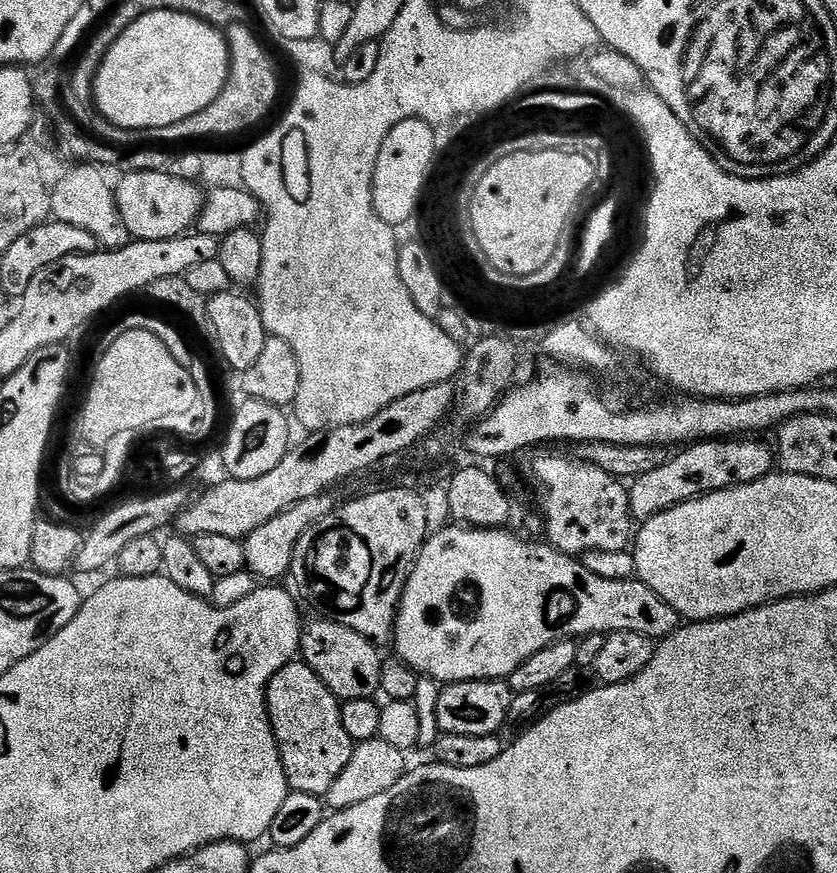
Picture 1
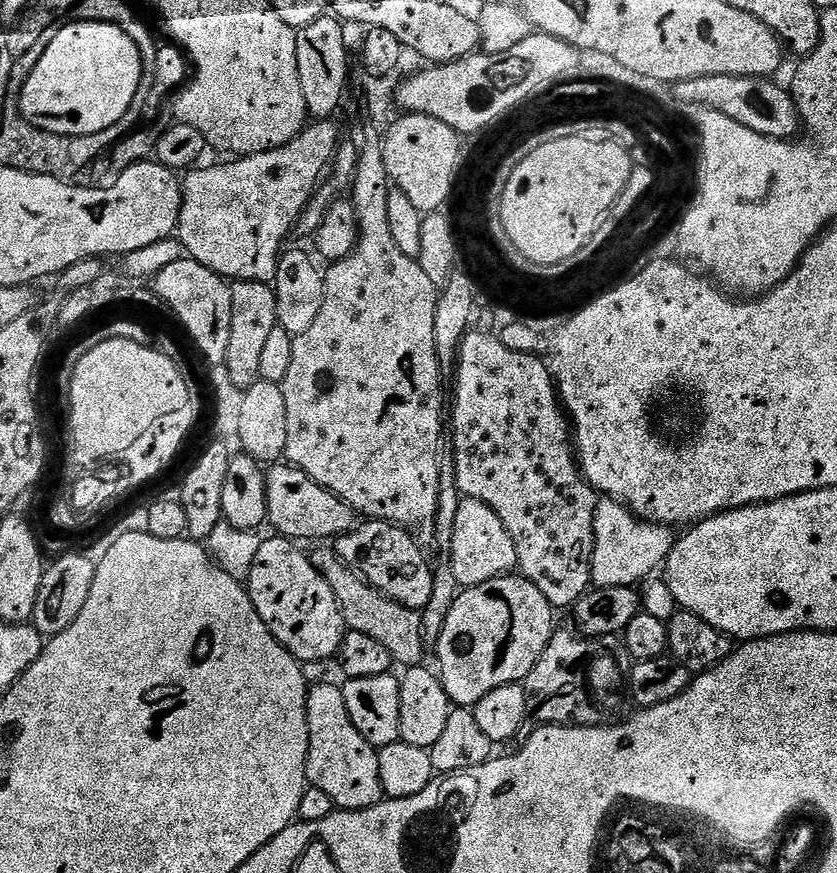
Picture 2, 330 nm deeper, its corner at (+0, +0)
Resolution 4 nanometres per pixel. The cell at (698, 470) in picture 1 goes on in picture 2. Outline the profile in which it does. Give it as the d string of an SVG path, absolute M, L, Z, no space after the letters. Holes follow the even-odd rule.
M601 499L594 518L594 554L592 555L592 582L596 588L640 586L655 577L668 563L668 556L678 536L671 527L651 524L636 519L625 504L617 500Z

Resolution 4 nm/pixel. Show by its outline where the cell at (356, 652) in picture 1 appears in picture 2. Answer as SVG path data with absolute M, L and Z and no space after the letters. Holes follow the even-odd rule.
M272 534L269 540L261 539L258 554L255 555L254 564L246 579L246 587L254 610L262 618L262 622L266 622L270 634L274 634L279 644L300 661L301 665L309 666L308 664L320 664L331 656L333 659L339 653L346 627L334 591L330 590L326 578L312 564L309 553L304 553L300 548L303 547L279 534Z

